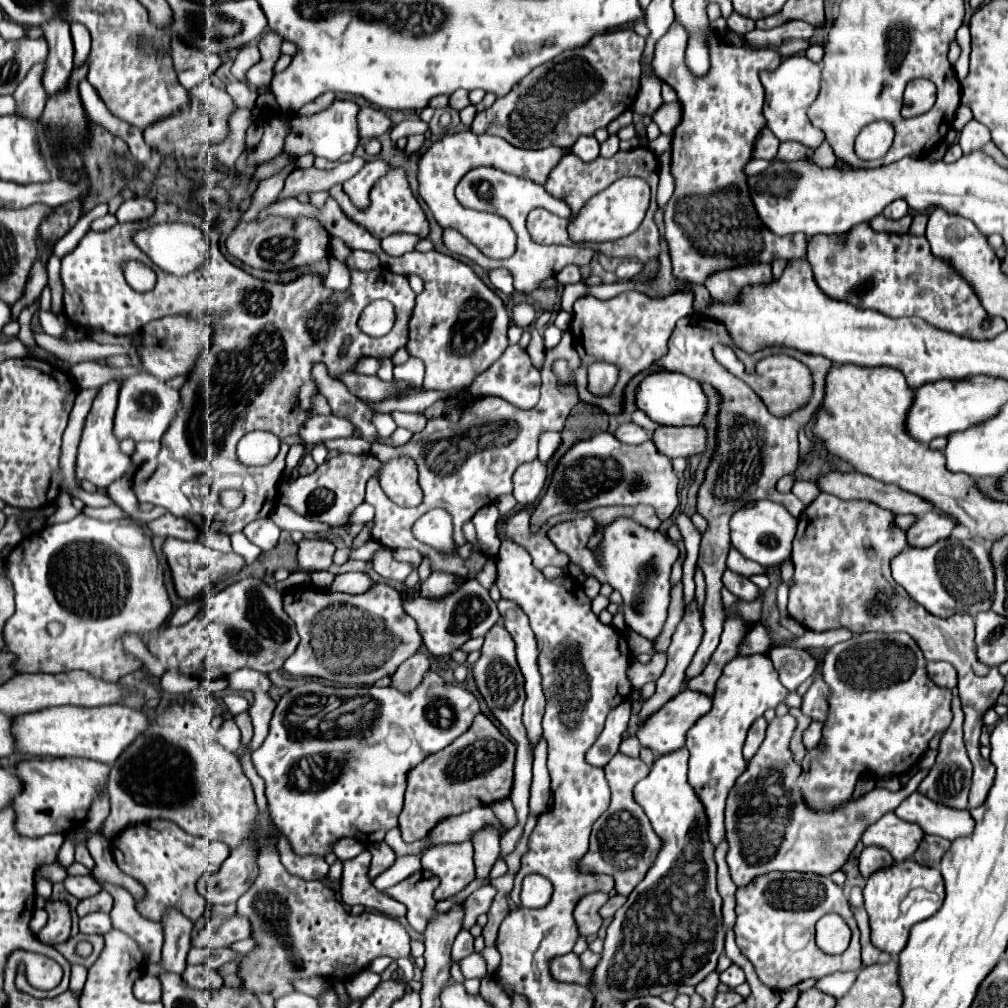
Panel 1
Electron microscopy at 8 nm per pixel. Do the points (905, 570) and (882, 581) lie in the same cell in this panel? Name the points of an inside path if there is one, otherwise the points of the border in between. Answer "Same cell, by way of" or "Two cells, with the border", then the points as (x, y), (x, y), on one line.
Two cells, with the border (901, 552), (892, 558), (890, 570), (892, 578), (905, 592)

